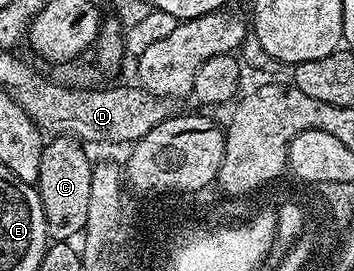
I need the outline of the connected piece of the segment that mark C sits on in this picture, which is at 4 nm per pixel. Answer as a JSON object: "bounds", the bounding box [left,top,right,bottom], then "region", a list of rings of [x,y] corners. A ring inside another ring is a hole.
{"bounds":[34,135,91,241],"region":[[[57,135],[45,142],[42,165],[38,167],[38,181],[34,186],[42,201],[42,213],[46,213],[49,240],[62,241],[84,223],[90,200],[91,173],[91,163],[84,152],[84,145],[78,139],[70,135]]]}

